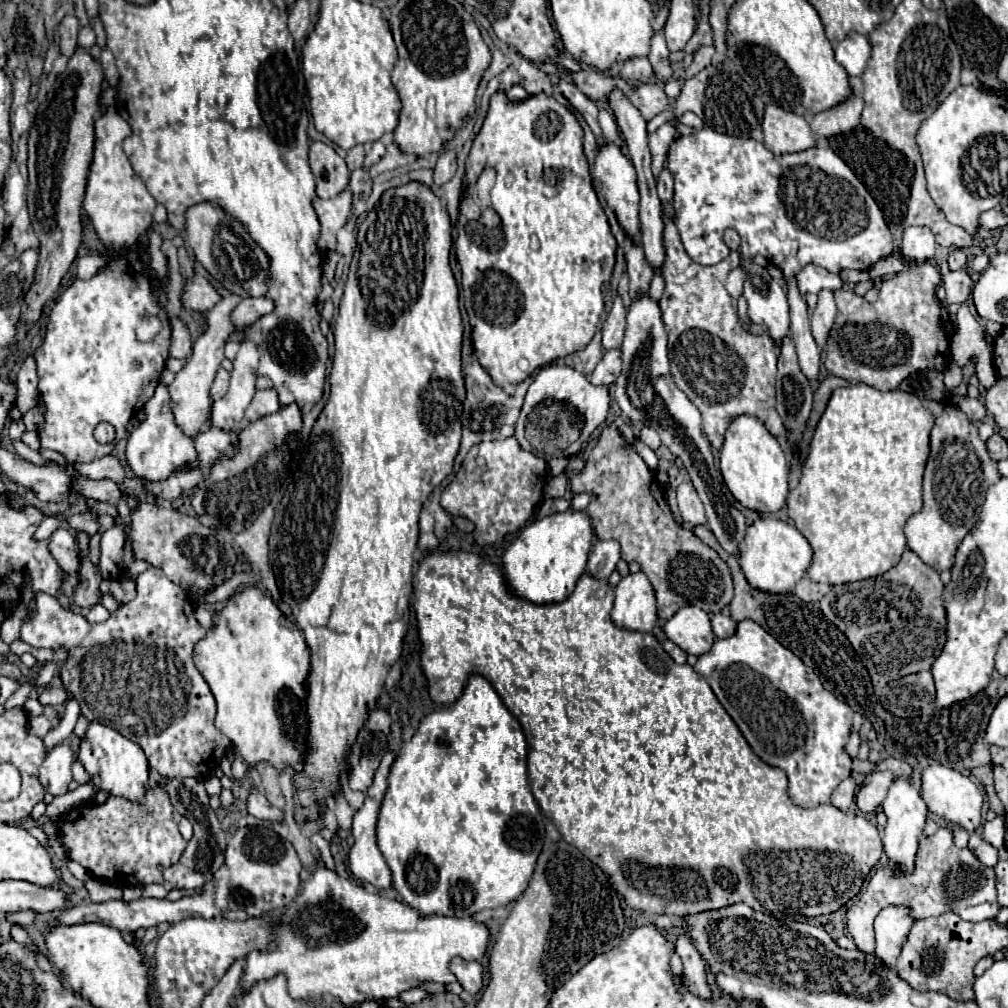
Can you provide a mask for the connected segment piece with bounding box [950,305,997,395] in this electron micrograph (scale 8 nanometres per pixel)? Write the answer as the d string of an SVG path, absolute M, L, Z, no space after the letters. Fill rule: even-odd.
M966 305L960 307L955 318L958 333L954 334L950 341L950 362L959 367L974 363L979 383L983 386L980 387L980 393L986 395L986 389L994 385L997 377L993 354L985 341L987 332L978 325Z

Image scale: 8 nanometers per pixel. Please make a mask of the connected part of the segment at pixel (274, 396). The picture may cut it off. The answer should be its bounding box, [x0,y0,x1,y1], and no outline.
[246,389,280,421]

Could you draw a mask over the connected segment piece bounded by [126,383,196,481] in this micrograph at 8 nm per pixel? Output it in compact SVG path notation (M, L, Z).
M158 385L154 397L144 405L146 411L146 421L142 421L128 437L128 447L126 447L126 459L132 469L132 473L140 479L148 481L162 481L168 475L174 473L176 467L184 463L196 463L196 449L194 449L194 439L186 437L180 427L172 419L170 411L170 397L168 397L168 387Z

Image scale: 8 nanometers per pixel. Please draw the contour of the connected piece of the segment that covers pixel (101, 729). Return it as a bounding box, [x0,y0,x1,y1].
[78,723,148,801]

